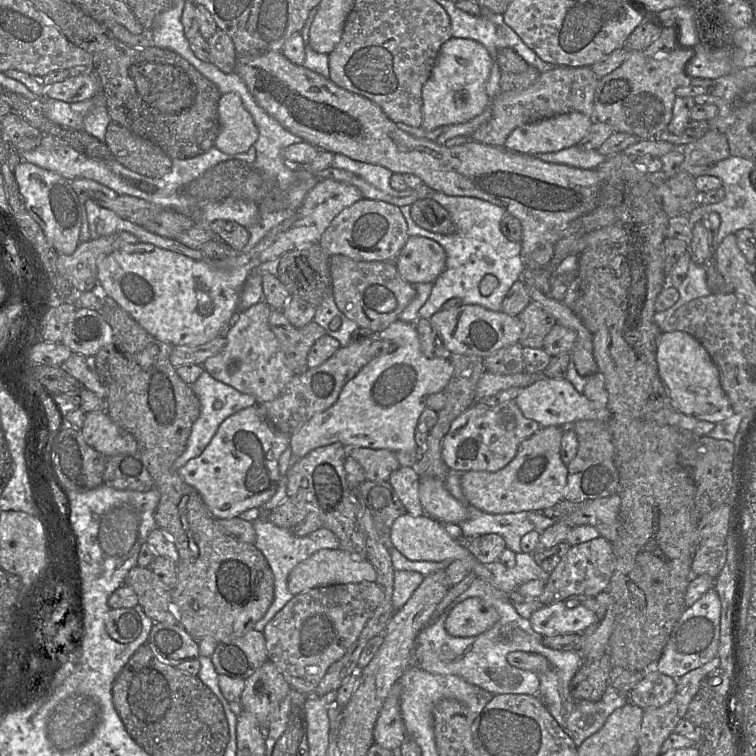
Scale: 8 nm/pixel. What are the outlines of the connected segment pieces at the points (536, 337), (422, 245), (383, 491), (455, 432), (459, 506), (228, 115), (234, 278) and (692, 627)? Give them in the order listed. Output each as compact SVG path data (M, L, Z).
M530 302L518 315L522 322L519 343L522 347L543 348L546 335L556 324L555 319L534 302Z
M409 236L393 263L400 276L411 284L434 283L445 269L446 253L432 239Z
M368 481L358 485L358 495L368 509L377 534L389 551L393 548L391 529L394 521L407 510L388 481Z
M514 401L495 406L474 403L452 422L442 442L442 458L451 470L496 472L509 464L521 443L540 428L523 415Z
M419 478L419 497L425 514L440 523L459 525L468 517L466 507L438 479Z
M234 92L221 95L218 115L220 130L215 147L230 155L247 152L257 141L259 131L240 96Z
M321 179L306 195L301 206L295 211L294 215L288 219L287 221L282 222L280 225L274 227L253 249L250 250L248 254L236 254L229 255L225 259L213 260L209 258L205 258L204 260L198 261L191 259L182 254L172 252L170 250L166 250L160 247L157 247L150 243L138 242L136 244L125 245L122 248L110 253L105 256L98 265L98 291L102 293L106 298L113 300L116 302L121 308L123 308L126 312L128 312L138 323L144 328L150 335L162 341L164 343L168 343L172 346L199 346L205 344L213 339L224 336L225 332L228 330L230 325L235 319L235 315L239 311L239 300L241 296L241 292L243 290L244 284L247 281L248 277L254 271L257 271L261 265L268 265L268 271L265 272L273 272L275 270L276 275L276 259L281 257L283 254L291 252L293 250L305 247L312 246L314 244L318 244L323 233L328 228L333 219L345 208L353 205L354 203L362 200L363 194L361 191L350 184L339 182L333 179Z
M714 588L689 606L674 626L663 654L656 664L659 672L679 679L717 656L720 643L721 601Z

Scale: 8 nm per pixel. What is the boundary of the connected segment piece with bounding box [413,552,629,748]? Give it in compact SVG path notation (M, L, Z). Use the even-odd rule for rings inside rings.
M516 553L516 565L513 568L505 567L499 560L485 565L492 573L492 580L489 582L476 578L470 587L452 603L478 597L496 609L499 620L493 627L478 636L455 637L445 629L445 621L448 615L447 607L438 618L434 618L419 632L413 650L413 664L433 674L459 676L492 695L538 694L548 712L578 748L585 739L603 727L612 712L629 702L628 693L622 693L609 684L599 701L574 699L570 692L570 683L584 664L581 653L554 650L542 644L544 637L533 630L529 620L534 611L545 607L538 599L525 597L528 600L527 602L513 604L509 601L509 593L517 590L521 584L530 580L541 580L546 584L550 575L534 561L530 553ZM516 651L544 656L551 665L550 670L537 675L532 671L511 666L507 661L507 655L509 652Z

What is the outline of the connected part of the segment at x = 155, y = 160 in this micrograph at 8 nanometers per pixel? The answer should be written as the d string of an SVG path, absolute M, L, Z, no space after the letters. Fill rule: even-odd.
M112 121L104 143L118 163L139 175L159 179L171 169L172 158L160 147Z

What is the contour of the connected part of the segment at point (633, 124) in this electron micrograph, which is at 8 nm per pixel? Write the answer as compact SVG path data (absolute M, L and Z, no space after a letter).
M678 46L669 55L657 58L647 57L639 50L628 51L624 62L599 80L594 94L594 122L607 123L615 132L626 132L641 139L652 139L666 130L672 118L675 90L691 84L692 77L686 74L685 66L694 54L694 49L681 49Z

